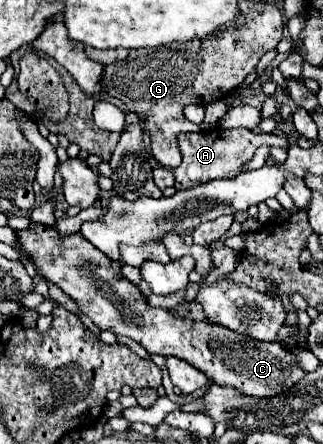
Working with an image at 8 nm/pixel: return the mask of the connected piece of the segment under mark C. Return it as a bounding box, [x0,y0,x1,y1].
[17,223,305,397]

